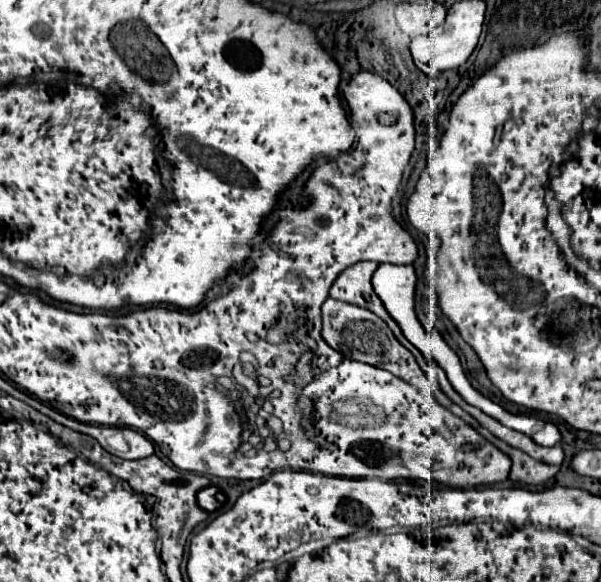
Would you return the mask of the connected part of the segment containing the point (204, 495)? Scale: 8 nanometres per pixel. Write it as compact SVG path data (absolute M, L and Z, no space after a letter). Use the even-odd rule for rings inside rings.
M210 485L210 487L206 487L206 489L200 489L200 491L198 491L198 505L200 505L202 509L206 509L206 511L218 509L222 503L218 501L216 491L218 491L218 489L216 489L214 485Z

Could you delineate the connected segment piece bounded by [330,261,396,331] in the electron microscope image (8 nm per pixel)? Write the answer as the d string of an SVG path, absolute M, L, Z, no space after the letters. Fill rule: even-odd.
M360 261L356 265L348 267L334 281L334 285L330 289L330 297L344 301L344 303L364 307L364 309L370 309L372 313L376 313L380 319L384 319L396 331L396 323L388 315L388 311L384 309L380 297L374 293L372 283L370 283L376 267L378 267L378 263L374 263L374 261Z

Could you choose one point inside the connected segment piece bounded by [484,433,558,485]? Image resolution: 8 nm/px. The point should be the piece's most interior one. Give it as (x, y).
(524, 469)

